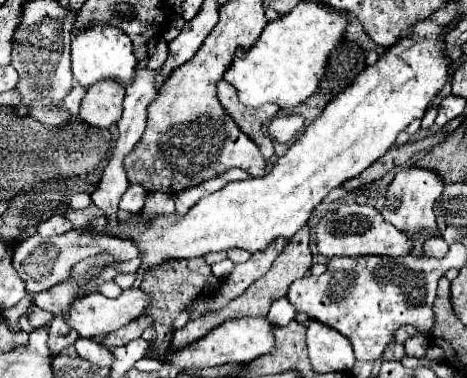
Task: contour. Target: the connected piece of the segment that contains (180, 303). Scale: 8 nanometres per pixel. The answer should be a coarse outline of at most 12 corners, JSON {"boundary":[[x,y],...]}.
{"boundary":[[171,259],[151,267],[141,291],[151,297],[157,339],[147,357],[171,345],[173,321],[201,295],[211,267]]}

